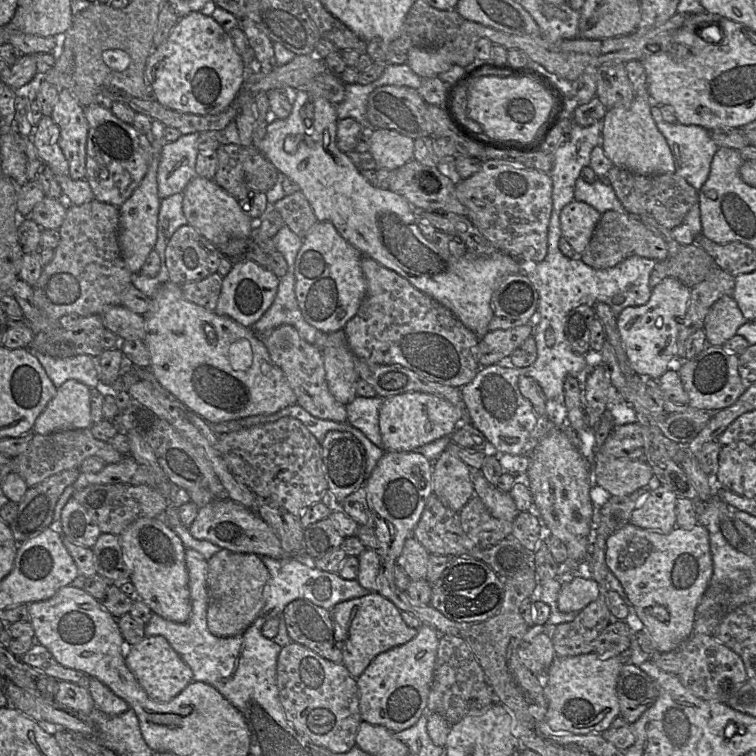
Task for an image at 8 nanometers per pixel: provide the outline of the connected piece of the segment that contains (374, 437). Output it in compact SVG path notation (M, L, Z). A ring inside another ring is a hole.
M356 396L346 405L347 422L359 429L373 444L382 448L382 438L379 428L379 410L383 398Z

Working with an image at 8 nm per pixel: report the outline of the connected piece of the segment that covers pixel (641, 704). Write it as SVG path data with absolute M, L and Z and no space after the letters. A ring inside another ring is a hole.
M624 662L616 686L620 716L634 723L656 700L657 683L629 662Z

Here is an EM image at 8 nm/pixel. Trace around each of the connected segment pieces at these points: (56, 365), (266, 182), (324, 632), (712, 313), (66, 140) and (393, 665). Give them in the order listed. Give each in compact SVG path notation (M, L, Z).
M37 351L31 352L39 360L56 388L69 379L77 380L89 388L103 384L99 379L99 357L97 356L77 355L54 358Z
M221 145L216 153L218 166L213 180L238 201L251 193L267 192L277 181L279 175L277 168L252 145Z
M298 599L283 610L284 620L291 641L301 644L323 658L342 664L342 631L331 611Z
M733 296L721 297L711 306L704 321L708 345L723 346L745 321Z
M62 89L51 117L59 128L59 145L69 165L69 176L74 180L84 179L88 136L85 108L67 89Z
M422 625L413 639L373 659L366 670L356 678L362 721L398 733L419 720L427 709L440 636L435 628Z

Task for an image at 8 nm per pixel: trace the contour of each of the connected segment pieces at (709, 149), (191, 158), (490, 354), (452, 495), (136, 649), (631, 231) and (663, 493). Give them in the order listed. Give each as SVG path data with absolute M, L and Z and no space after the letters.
M652 103L651 115L658 130L664 136L671 150L675 172L684 178L693 188L700 190L707 180L711 162L718 146L709 135L709 131L698 125L683 125L681 123L668 123L663 120L659 105Z
M200 133L181 135L170 143L162 143L157 171L158 197L160 200L182 193L196 176L195 164L199 154L196 142Z
M528 323L507 330L489 331L479 339L477 361L481 368L495 365L509 358L531 334L533 327Z
M446 450L433 465L432 483L438 499L457 513L475 494L470 467Z
M163 636L145 637L139 643L128 646L125 649L125 663L147 695L157 702L170 701L193 680L190 667Z
M610 210L601 214L591 240L580 259L589 267L600 270L614 267L633 255L656 261L663 261L669 257L666 242L655 235L638 217L627 212L619 213Z
M658 483L654 484L650 490L647 497L632 511L629 523L659 534L668 534L676 526L675 506L677 497L669 488Z

